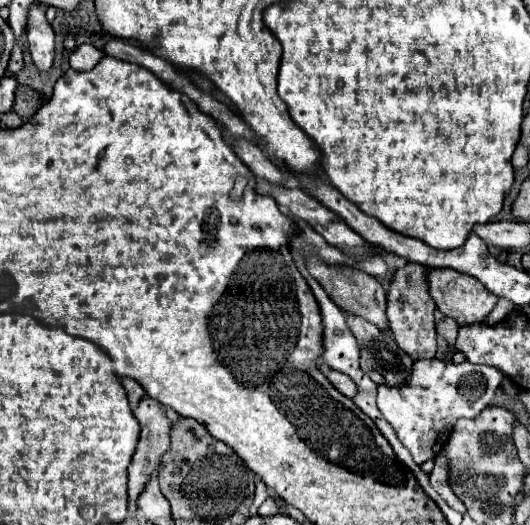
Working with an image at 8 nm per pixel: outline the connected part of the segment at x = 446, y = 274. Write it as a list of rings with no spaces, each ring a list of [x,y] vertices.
[[[432,268],[428,270],[428,288],[432,298],[436,300],[438,310],[448,316],[454,318],[460,326],[464,324],[480,324],[496,306],[496,296],[492,292],[488,292],[488,288],[484,288],[484,284],[480,284],[480,280],[456,272],[456,270],[440,270],[440,268]]]

